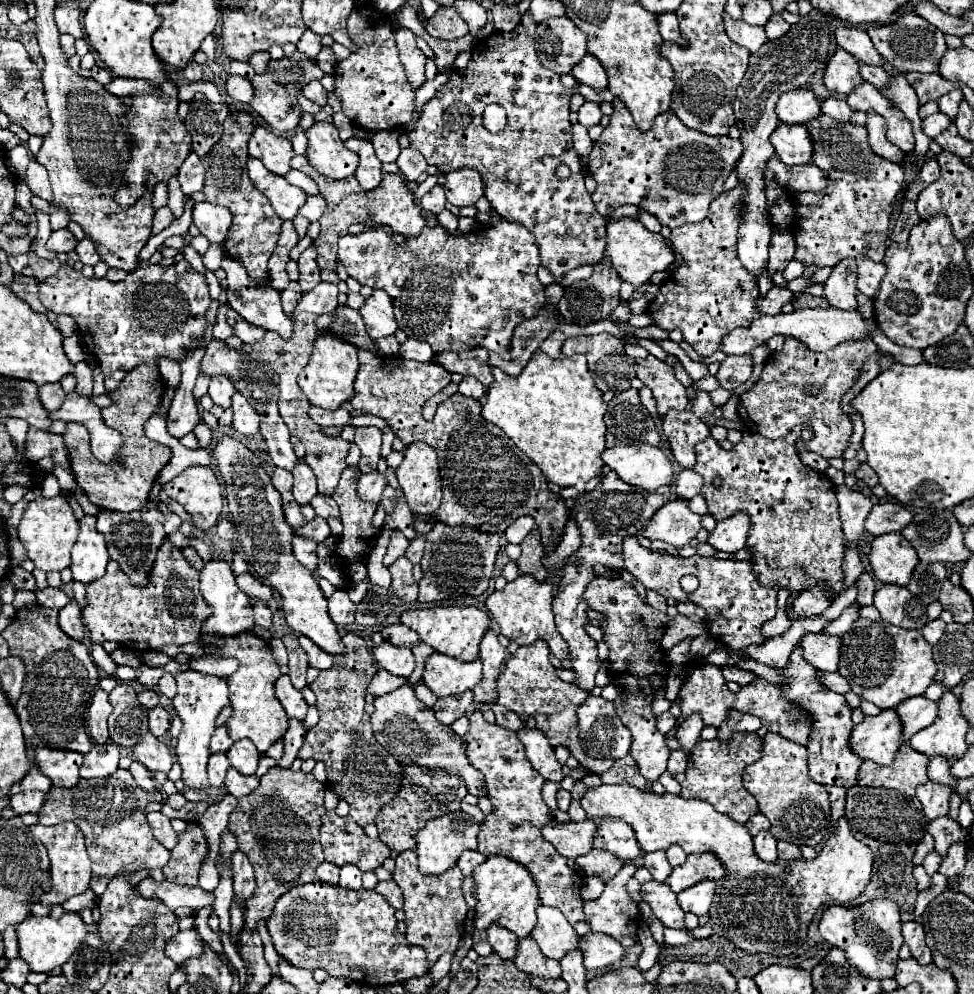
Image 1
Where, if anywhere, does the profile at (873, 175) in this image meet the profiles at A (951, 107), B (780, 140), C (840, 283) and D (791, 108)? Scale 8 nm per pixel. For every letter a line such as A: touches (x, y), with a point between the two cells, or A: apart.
A: apart
B: touches (811, 141)
C: touches (844, 259)
D: touches (812, 119)

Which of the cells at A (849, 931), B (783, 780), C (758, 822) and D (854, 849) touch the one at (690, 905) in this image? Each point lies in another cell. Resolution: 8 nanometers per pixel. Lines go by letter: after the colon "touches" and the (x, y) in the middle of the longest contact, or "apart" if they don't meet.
A: apart
B: apart
C: apart
D: touches (712, 901)

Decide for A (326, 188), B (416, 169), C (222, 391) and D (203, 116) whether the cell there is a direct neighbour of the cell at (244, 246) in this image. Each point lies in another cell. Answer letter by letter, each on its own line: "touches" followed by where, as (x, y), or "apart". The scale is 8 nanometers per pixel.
A: apart
B: apart
C: apart
D: touches (219, 138)

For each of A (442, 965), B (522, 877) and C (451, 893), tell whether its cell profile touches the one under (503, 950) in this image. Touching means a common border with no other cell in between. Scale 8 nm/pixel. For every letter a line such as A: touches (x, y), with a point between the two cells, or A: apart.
A: apart
B: touches (503, 927)
C: apart

